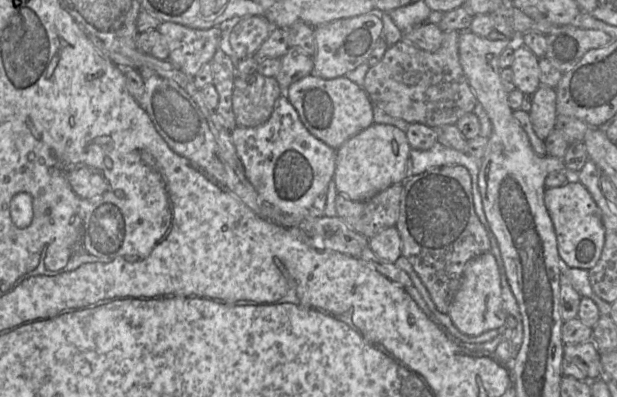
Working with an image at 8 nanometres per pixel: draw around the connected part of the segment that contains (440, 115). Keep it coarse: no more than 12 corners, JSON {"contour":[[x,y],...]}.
{"contour":[[459,31],[436,52],[402,39],[363,89],[393,118],[455,124],[478,101]]}

